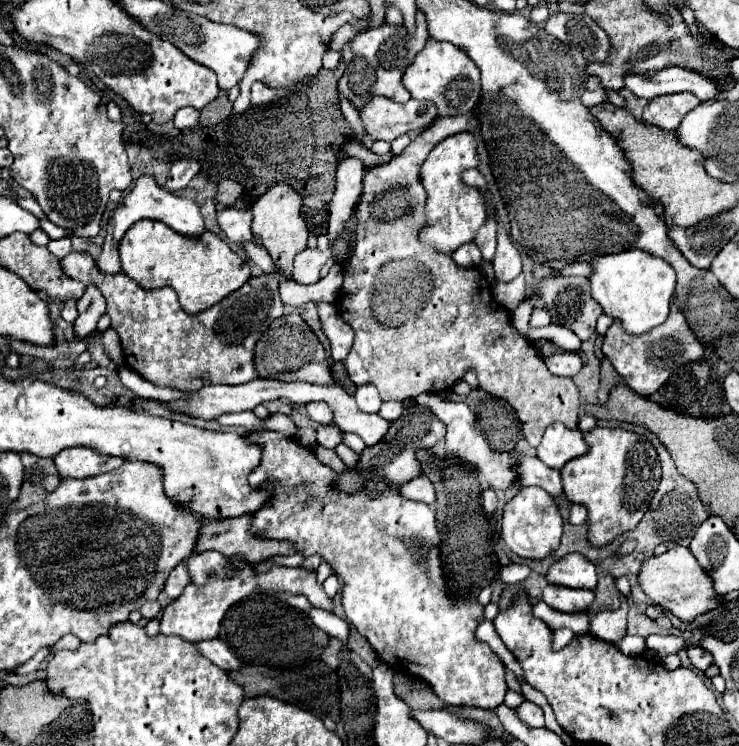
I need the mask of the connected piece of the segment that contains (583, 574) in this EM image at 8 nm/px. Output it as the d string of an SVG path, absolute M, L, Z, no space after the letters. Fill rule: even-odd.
M570 552L556 560L546 574L548 584L568 586L568 588L588 588L594 590L598 584L596 566L580 552Z

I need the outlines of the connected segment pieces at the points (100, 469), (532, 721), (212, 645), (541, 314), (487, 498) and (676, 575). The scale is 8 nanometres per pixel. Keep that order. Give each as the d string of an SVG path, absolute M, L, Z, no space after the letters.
M74 446L74 448L66 448L66 450L58 452L54 462L56 462L56 470L60 472L62 478L68 478L68 476L86 478L86 476L112 472L112 470L120 468L126 460L122 456L100 454L86 446Z
M522 702L520 706L514 708L514 714L516 714L516 718L520 722L528 724L530 728L544 726L544 714L542 714L542 710L536 704L532 704L532 702Z
M200 640L194 644L202 656L212 660L222 670L238 670L240 660L230 652L222 640Z
M536 308L536 312L532 312L532 318L530 318L532 328L544 328L544 326L550 326L550 324L552 324L552 318L546 310Z
M492 488L482 490L482 506L484 506L484 510L486 510L488 514L496 510L496 502L498 502L498 498L496 498L496 492L494 492Z
M674 546L660 556L652 554L650 558L646 558L638 572L638 584L654 604L660 604L684 622L690 622L698 614L710 612L720 604L720 596L712 592L712 580L708 580L686 546Z

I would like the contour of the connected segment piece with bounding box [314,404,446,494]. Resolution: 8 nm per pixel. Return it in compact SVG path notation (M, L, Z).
M414 404L410 406L398 420L394 420L386 432L386 436L380 440L380 444L374 444L374 446L366 446L358 456L358 466L356 468L348 468L338 456L334 450L326 450L322 446L316 446L314 448L314 454L316 458L334 468L334 472L338 474L336 476L336 482L334 482L334 488L336 490L342 490L342 492L348 492L348 494L356 494L360 492L372 478L376 476L384 476L386 480L390 480L392 484L396 486L404 486L406 482L414 480L414 478L420 478L422 476L422 468L420 468L420 462L416 460L416 450L418 448L432 448L436 442L444 440L446 436L446 428L444 428L444 422L438 420L436 414L432 414L430 408L424 408L420 404Z

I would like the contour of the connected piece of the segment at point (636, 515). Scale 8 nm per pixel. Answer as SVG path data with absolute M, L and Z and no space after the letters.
M600 428L584 432L588 452L564 464L560 470L564 494L574 504L588 508L590 542L604 546L618 534L632 530L648 510L648 504L660 484L660 460L654 446L624 428Z

